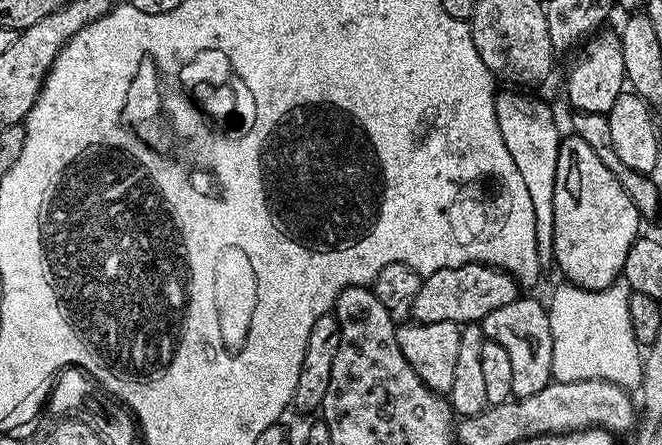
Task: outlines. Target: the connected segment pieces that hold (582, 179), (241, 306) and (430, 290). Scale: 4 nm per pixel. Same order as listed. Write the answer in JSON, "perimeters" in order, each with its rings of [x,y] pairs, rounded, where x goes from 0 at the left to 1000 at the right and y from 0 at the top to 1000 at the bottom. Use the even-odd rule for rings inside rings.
{"perimeters":[[[[867,301],[853,303],[843,337],[843,400],[837,400],[837,562],[832,571],[832,582],[840,584],[852,618],[847,622],[856,636],[885,652],[902,656],[918,647],[929,629],[938,627],[946,571],[962,530],[968,528],[967,501],[967,476],[958,454],[952,454],[946,427],[940,427],[934,400],[927,400],[927,391],[909,373],[909,355],[903,355],[903,346],[897,346],[897,337],[891,337],[879,310]]],[[[352,546],[329,562],[319,589],[320,604],[320,674],[317,685],[323,688],[323,715],[326,717],[323,742],[332,755],[332,782],[346,804],[366,804],[369,780],[378,771],[381,746],[381,719],[390,703],[393,683],[393,620],[384,604],[381,582],[373,573],[367,553]]],[[[699,593],[690,602],[669,602],[639,622],[631,661],[625,661],[619,699],[630,728],[644,724],[686,724],[704,730],[730,724],[740,697],[752,688],[770,688],[787,663],[789,649],[760,602],[742,602],[737,593]]]]}

